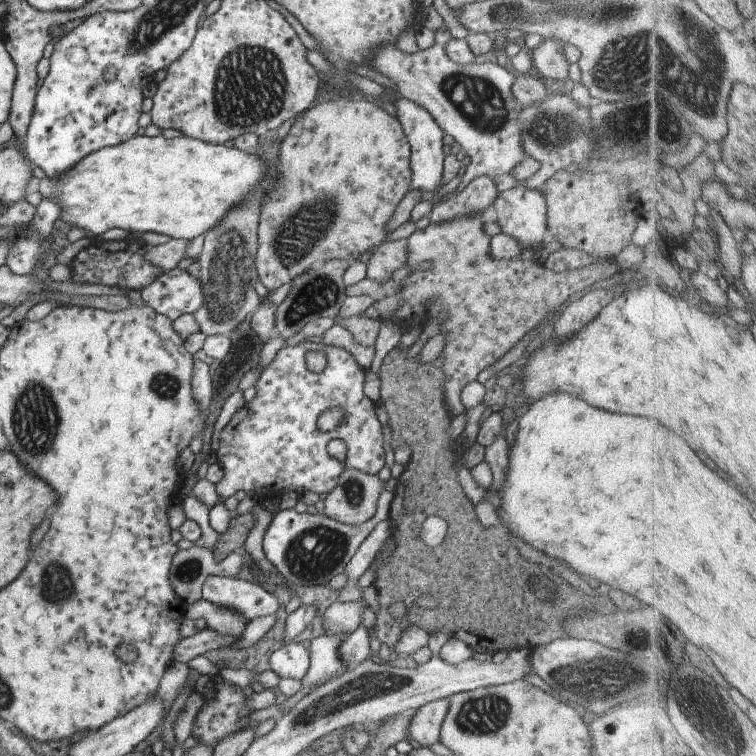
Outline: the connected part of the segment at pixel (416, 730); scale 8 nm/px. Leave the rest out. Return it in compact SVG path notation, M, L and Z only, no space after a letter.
M443 697L411 711L409 735L420 747L428 747L438 742L447 704L449 697Z

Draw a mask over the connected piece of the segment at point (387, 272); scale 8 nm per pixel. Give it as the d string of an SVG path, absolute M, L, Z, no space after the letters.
M389 240L375 248L367 260L365 278L381 284L391 278L392 273L405 266L407 240Z

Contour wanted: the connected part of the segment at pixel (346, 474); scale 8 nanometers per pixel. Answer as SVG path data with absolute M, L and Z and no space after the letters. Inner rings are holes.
M345 468L339 476L335 487L331 488L325 496L322 496L323 515L326 518L335 520L345 525L359 525L365 523L373 514L375 514L375 505L381 490L394 492L397 479L389 478L387 481L381 481L377 475L366 474L355 468Z

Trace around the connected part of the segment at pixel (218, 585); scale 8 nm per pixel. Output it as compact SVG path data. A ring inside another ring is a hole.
M221 576L207 578L202 584L200 598L223 608L231 608L245 620L275 614L278 601L261 584Z

